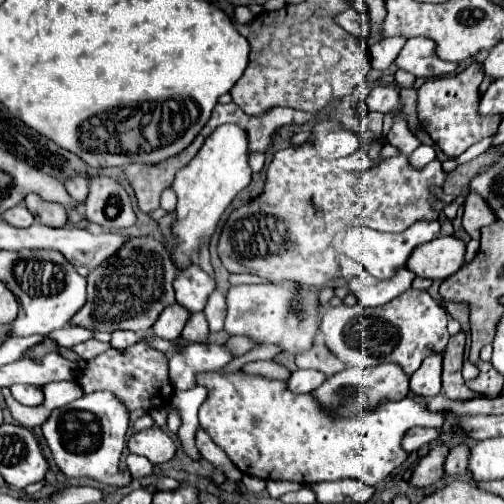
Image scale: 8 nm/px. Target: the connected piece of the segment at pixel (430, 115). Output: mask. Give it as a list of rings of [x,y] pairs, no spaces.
[[[470,65],[466,71],[446,77],[446,79],[428,79],[424,85],[418,87],[416,111],[420,125],[432,137],[432,141],[442,149],[444,155],[456,159],[462,155],[470,145],[478,143],[480,139],[492,137],[500,125],[502,115],[480,115],[480,83],[484,79],[482,65]]]

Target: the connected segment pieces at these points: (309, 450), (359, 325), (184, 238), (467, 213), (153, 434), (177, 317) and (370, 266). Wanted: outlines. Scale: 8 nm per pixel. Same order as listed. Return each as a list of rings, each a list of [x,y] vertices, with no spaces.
[[[244,371],[198,373],[196,383],[208,389],[208,397],[200,405],[200,427],[244,475],[254,475],[264,481],[288,479],[298,483],[318,483],[354,477],[366,485],[376,485],[408,459],[408,453],[402,449],[402,437],[408,429],[420,425],[442,427],[446,421],[446,413],[430,411],[426,401],[414,397],[404,397],[400,401],[382,401],[376,411],[360,413],[358,417],[330,417],[330,413],[322,409],[316,397],[312,397],[310,393],[292,393],[286,381],[248,375]]]
[[[410,287],[378,309],[362,309],[362,305],[328,307],[320,319],[320,331],[328,349],[342,357],[342,361],[348,365],[356,363],[358,349],[370,357],[370,365],[394,361],[404,369],[406,375],[412,375],[430,353],[446,349],[450,339],[446,323],[448,315],[444,307],[436,303],[428,291]]]
[[[230,123],[220,125],[212,135],[208,135],[196,157],[176,173],[172,189],[178,195],[178,219],[174,223],[174,235],[178,237],[178,243],[172,249],[172,257],[178,267],[186,267],[192,263],[192,253],[198,251],[202,239],[210,239],[220,215],[250,183],[250,175],[252,169],[248,165],[246,131]]]
[[[472,193],[464,203],[464,217],[462,217],[462,225],[470,233],[471,238],[480,240],[480,227],[492,225],[494,221],[496,215],[490,209],[490,205],[484,201],[484,197]]]
[[[150,427],[140,433],[134,433],[128,441],[128,449],[134,455],[142,455],[154,465],[166,463],[174,457],[176,445],[168,433],[164,433],[160,427]]]
[[[172,303],[172,305],[168,305],[168,307],[160,313],[158,321],[152,325],[152,331],[154,331],[156,337],[168,339],[168,341],[176,341],[176,339],[180,337],[182,329],[184,329],[188,317],[190,317],[190,313],[188,313],[182,305]]]
[[[416,221],[414,225],[410,225],[406,231],[402,233],[380,233],[380,231],[372,231],[366,227],[358,227],[358,229],[348,229],[338,233],[338,237],[334,239],[334,247],[338,253],[358,261],[372,277],[376,279],[392,279],[394,273],[398,269],[402,269],[406,265],[408,255],[422,243],[428,243],[432,239],[438,237],[440,231],[440,223],[438,221]]]

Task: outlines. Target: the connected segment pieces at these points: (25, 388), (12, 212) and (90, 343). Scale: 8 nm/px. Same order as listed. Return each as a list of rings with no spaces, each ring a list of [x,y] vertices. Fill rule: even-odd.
[[[12,385],[12,395],[18,403],[30,405],[30,407],[42,405],[42,401],[44,401],[42,389],[34,387],[34,385]]]
[[[18,203],[16,207],[8,209],[8,211],[4,213],[4,219],[6,219],[10,225],[14,225],[14,227],[30,227],[30,225],[36,221],[34,215],[26,209],[24,203]]]
[[[91,339],[74,346],[72,350],[83,359],[90,360],[108,350],[110,347],[111,345],[109,343],[103,343],[96,339]]]

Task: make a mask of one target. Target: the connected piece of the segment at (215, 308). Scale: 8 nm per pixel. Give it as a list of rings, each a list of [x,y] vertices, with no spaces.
[[[214,291],[208,297],[208,303],[204,307],[204,315],[208,319],[210,331],[220,331],[224,327],[224,317],[226,317],[226,301],[220,291]]]

